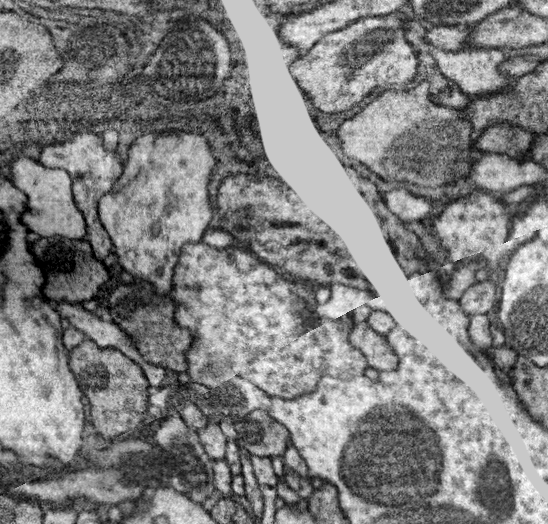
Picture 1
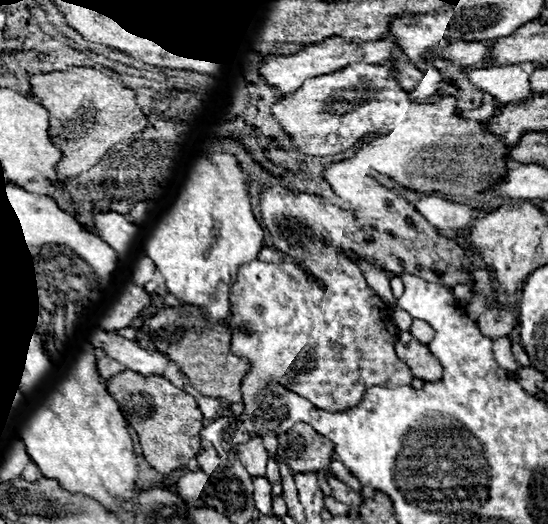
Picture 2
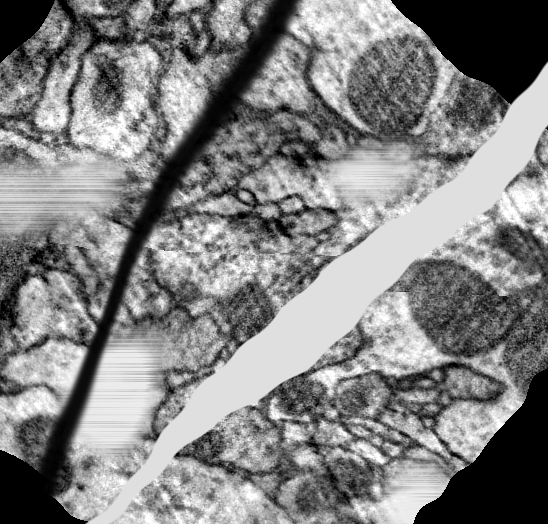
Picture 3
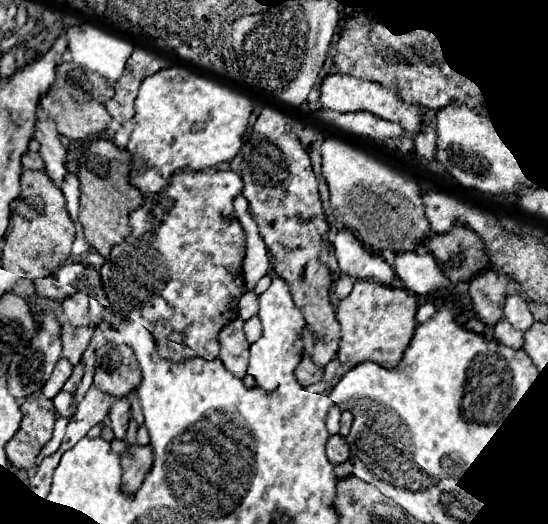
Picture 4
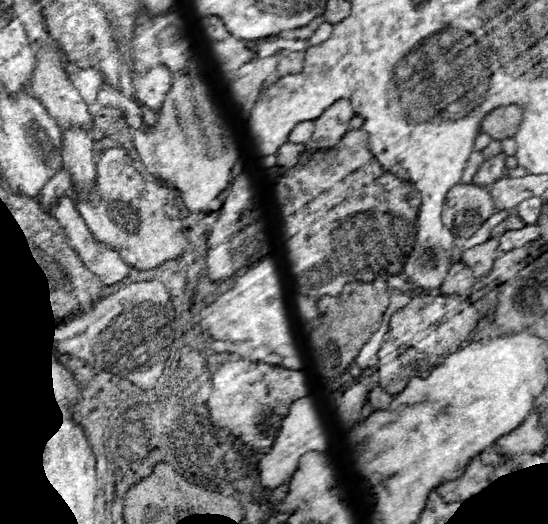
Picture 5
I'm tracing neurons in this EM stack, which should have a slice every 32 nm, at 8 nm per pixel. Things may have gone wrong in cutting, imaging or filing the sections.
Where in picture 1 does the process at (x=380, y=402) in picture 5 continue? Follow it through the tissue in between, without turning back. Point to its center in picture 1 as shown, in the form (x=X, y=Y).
(x=72, y=338)

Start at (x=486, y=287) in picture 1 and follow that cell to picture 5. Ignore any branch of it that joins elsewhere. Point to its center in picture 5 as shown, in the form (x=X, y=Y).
(x=291, y=61)

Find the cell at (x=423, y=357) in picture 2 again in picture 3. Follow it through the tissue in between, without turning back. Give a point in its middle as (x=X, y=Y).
(x=315, y=222)

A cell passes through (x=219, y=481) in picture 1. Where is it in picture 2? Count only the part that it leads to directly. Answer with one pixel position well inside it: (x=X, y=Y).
(x=262, y=487)

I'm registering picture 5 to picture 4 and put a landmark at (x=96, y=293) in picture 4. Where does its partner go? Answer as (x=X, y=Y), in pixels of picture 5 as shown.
(x=415, y=251)

